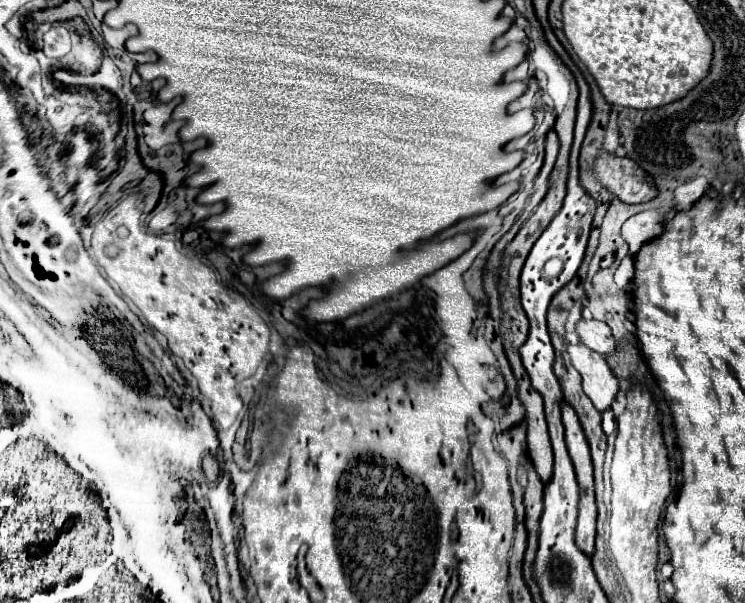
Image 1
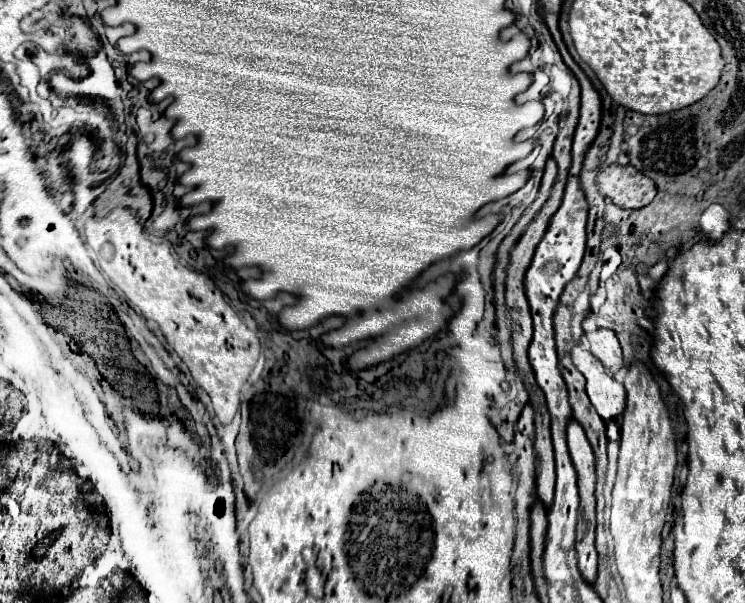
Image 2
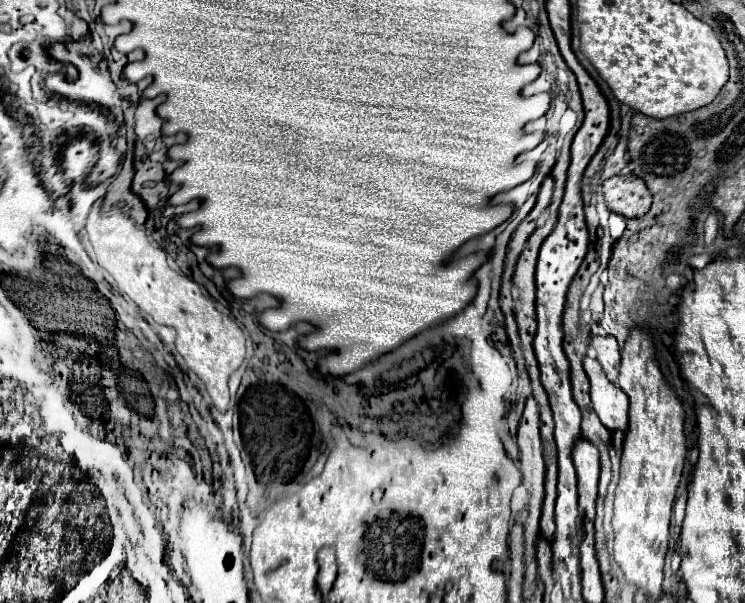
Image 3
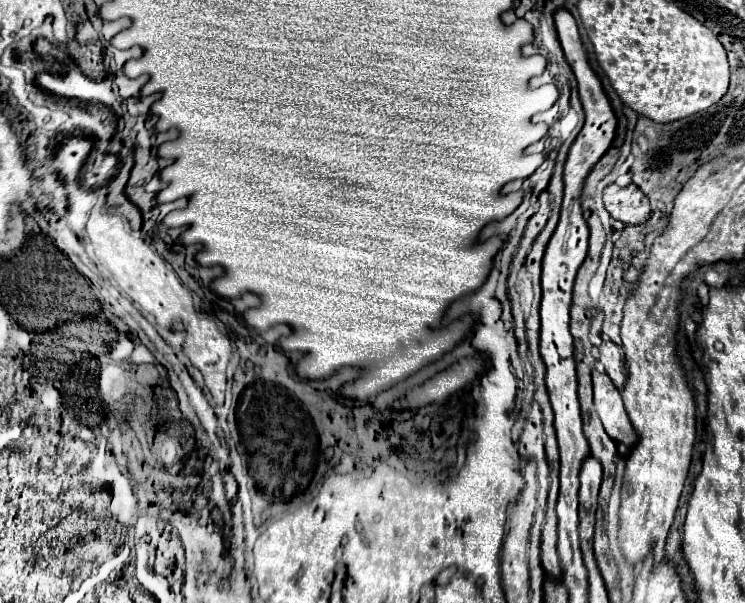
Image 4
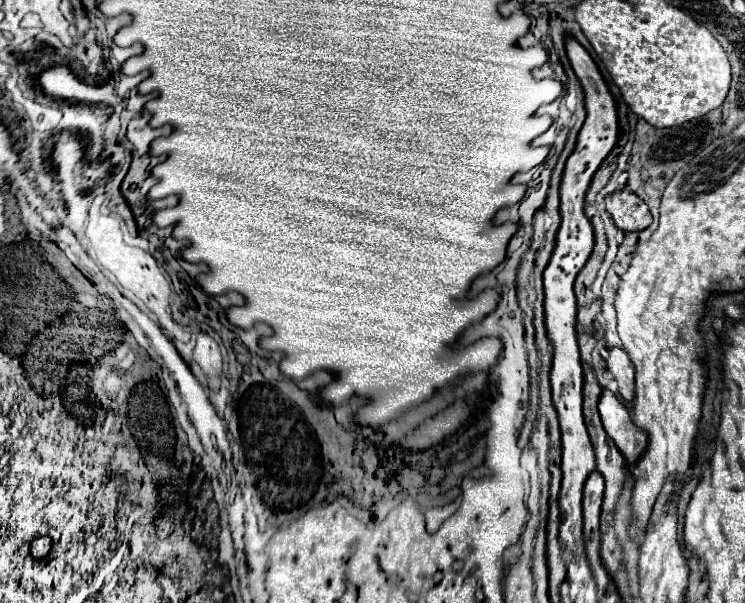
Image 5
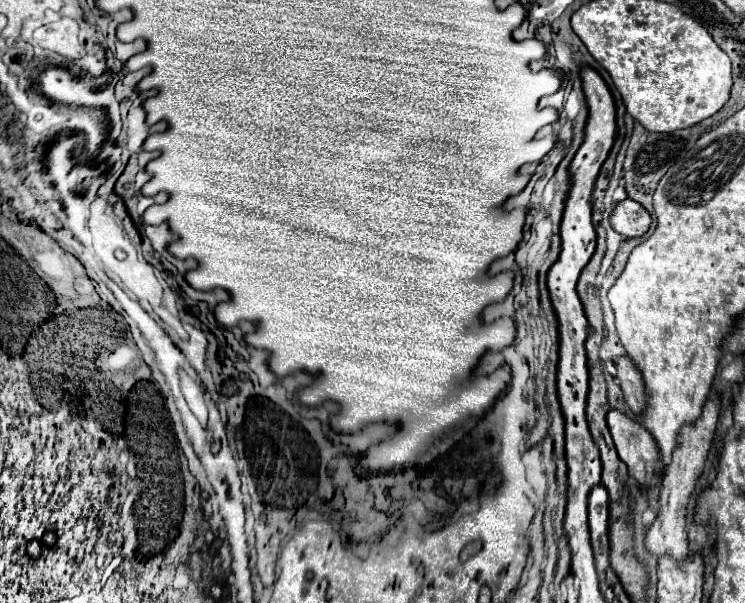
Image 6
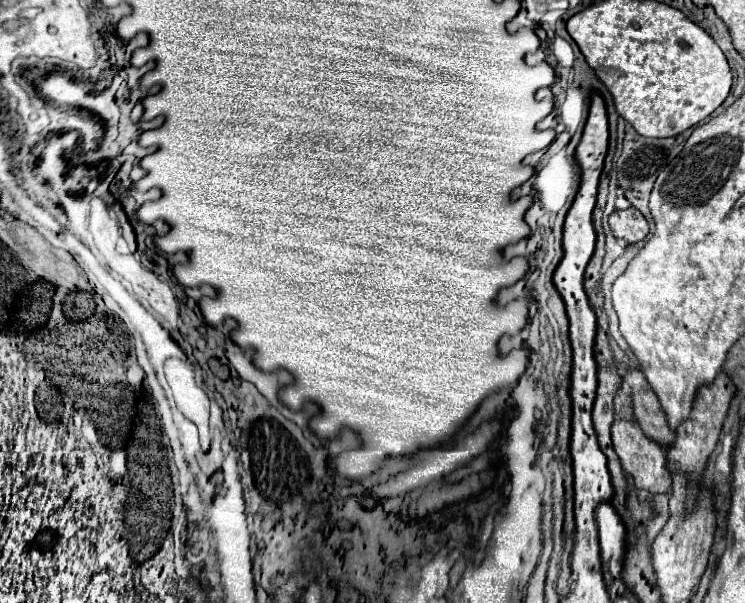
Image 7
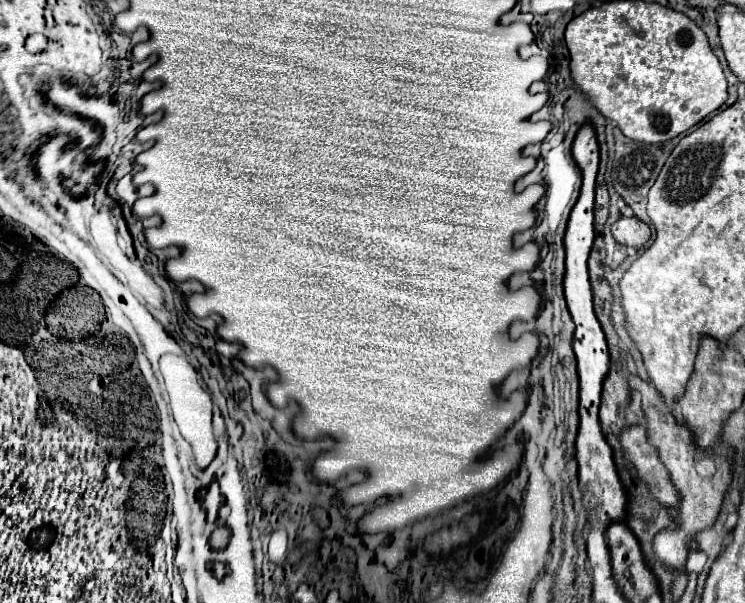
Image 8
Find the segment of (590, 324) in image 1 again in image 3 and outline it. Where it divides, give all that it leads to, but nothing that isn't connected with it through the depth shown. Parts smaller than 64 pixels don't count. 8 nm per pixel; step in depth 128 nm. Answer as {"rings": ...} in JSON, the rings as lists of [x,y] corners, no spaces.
{"rings":[[[594,336],[592,346],[598,352],[598,362],[602,364],[608,380],[616,382],[618,380],[618,368],[620,368],[620,348],[618,348],[616,338],[612,338],[612,336],[606,336],[606,338]]]}

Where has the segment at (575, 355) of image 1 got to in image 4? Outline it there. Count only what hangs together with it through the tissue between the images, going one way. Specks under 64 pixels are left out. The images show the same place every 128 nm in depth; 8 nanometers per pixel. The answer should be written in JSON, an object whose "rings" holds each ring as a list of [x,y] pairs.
{"rings":[[[592,372],[594,382],[594,406],[596,412],[604,424],[606,434],[628,448],[632,448],[638,442],[638,434],[632,428],[632,422],[624,410],[620,390],[612,384],[612,380],[606,374]]]}

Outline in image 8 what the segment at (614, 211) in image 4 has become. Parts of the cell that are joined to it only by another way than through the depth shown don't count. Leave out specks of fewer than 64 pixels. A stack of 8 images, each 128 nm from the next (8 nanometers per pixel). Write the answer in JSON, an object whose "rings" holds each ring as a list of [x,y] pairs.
{"rings":[[[620,218],[612,226],[612,234],[614,234],[616,242],[620,242],[624,246],[632,246],[636,250],[642,248],[650,240],[648,224],[644,224],[638,218]]]}

